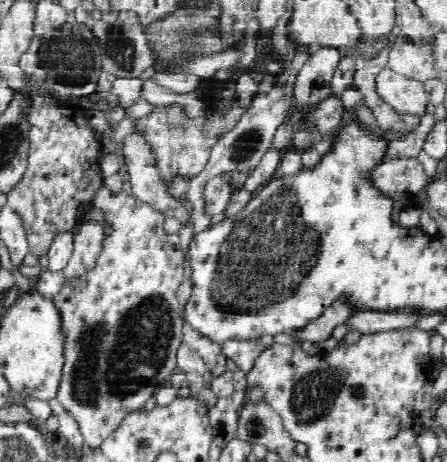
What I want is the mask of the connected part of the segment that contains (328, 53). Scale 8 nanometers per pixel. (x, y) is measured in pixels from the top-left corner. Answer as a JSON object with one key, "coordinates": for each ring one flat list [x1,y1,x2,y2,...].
{"coordinates":[[321,47,313,54,310,54,305,63,300,67,295,80,294,103,302,106,310,106,334,94,330,88,331,80,342,57,343,55,340,54,338,49,332,47]]}

